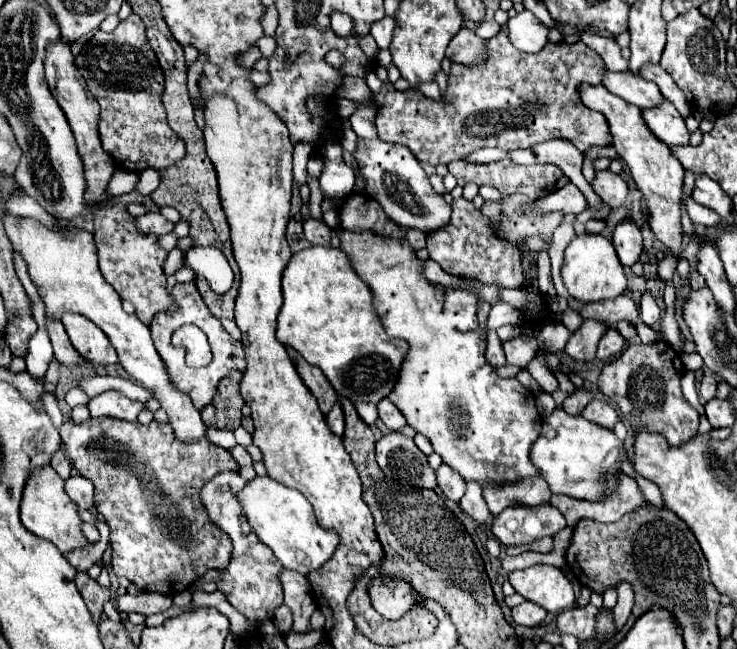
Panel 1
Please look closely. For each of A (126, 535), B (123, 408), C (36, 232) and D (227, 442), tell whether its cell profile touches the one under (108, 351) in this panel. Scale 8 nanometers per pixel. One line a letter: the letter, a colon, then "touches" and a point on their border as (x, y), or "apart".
A: apart
B: apart
C: touches (98, 327)
D: apart

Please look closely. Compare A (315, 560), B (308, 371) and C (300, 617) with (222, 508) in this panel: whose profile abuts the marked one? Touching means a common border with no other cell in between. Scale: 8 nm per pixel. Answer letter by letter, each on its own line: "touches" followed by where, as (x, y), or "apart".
A: touches (251, 527)
B: apart
C: touches (281, 585)

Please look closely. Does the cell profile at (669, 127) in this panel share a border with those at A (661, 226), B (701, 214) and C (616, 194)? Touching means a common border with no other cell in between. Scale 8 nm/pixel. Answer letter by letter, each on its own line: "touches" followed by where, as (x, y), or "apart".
A: touches (651, 131)
B: apart
C: apart

